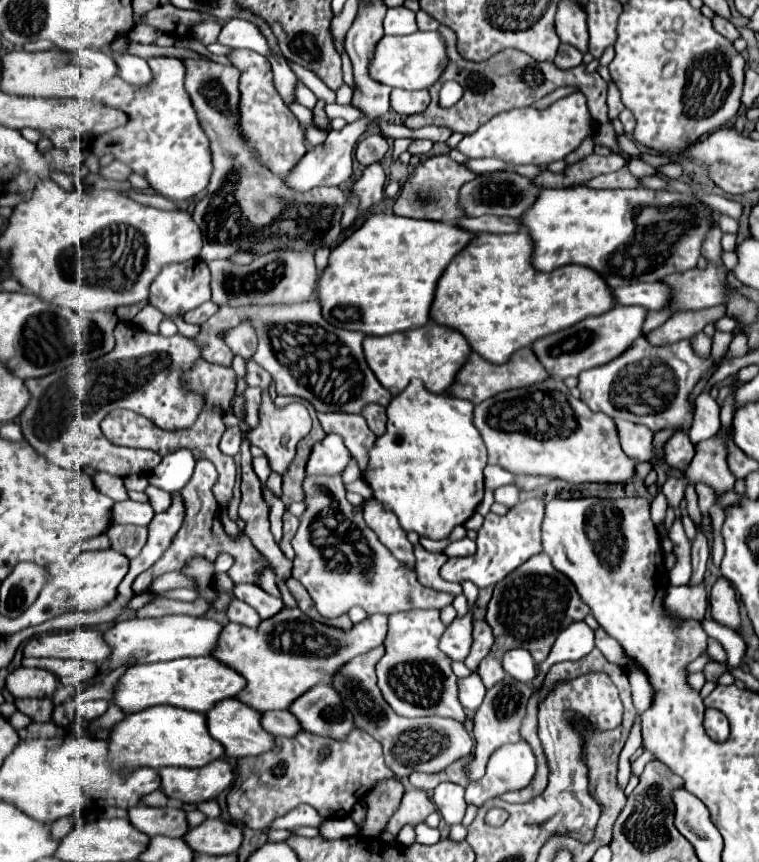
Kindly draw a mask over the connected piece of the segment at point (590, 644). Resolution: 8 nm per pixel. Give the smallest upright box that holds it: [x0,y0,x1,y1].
[531,622,595,689]

